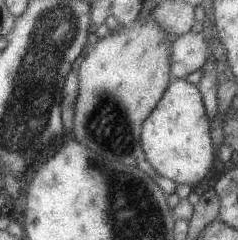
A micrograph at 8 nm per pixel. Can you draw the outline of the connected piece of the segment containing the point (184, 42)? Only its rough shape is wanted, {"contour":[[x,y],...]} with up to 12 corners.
{"contour":[[190,31],[169,43],[169,75],[186,78],[201,69],[210,50]]}

